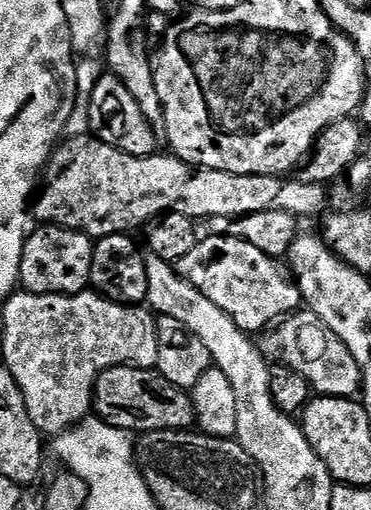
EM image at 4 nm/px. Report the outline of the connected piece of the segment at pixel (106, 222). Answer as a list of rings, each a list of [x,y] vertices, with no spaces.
[[[94,134],[64,139],[51,153],[45,169],[41,191],[33,204],[33,216],[43,224],[56,224],[62,228],[76,228],[86,236],[98,238],[118,232],[130,233],[130,228],[142,229],[157,216],[169,212],[185,214],[189,219],[202,222],[208,216],[212,221],[221,217],[241,218],[265,211],[285,211],[297,218],[321,213],[327,204],[326,187],[305,183],[299,178],[282,178],[278,175],[229,174],[228,171],[197,168],[186,164],[173,154],[167,156],[130,156],[123,148],[114,148]]]

